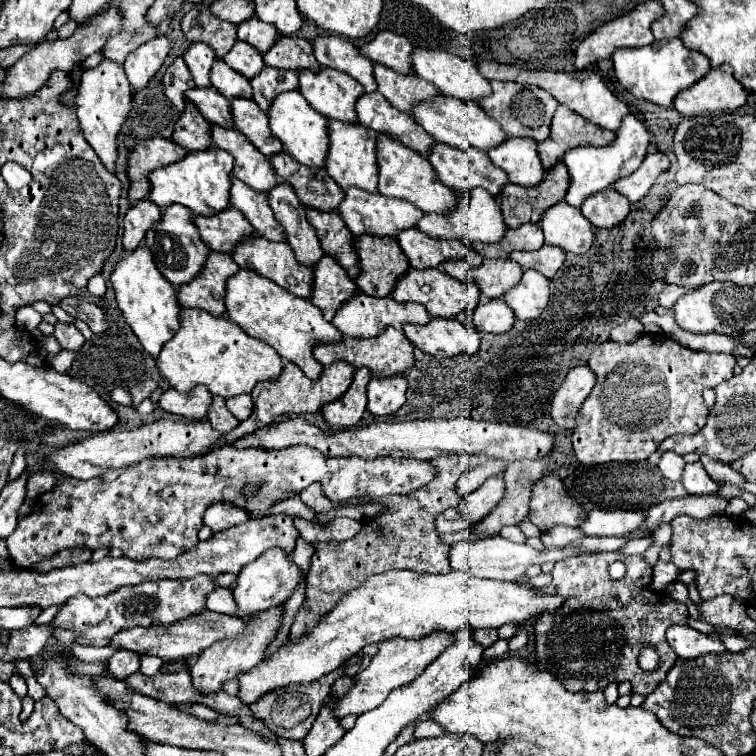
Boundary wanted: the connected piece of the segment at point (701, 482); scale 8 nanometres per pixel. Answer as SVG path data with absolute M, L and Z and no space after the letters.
M700 462L686 464L682 484L688 494L706 494L706 492L716 492L720 488L718 484L714 484L714 480L710 480L708 472Z

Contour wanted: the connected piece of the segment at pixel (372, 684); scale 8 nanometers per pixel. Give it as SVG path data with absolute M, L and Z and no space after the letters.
M434 632L422 640L404 640L404 638L392 638L380 644L380 652L370 660L370 664L356 674L356 684L350 688L350 694L334 700L334 716L340 720L348 714L362 714L366 710L372 710L380 706L386 696L400 686L410 684L416 676L424 672L424 668L452 642L452 634L448 632Z

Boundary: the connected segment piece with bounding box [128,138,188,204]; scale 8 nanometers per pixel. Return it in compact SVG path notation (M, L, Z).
M150 138L138 142L128 158L128 178L132 184L128 192L128 200L134 204L138 200L148 198L150 194L148 174L156 168L182 160L186 154L188 152L182 146L164 138Z

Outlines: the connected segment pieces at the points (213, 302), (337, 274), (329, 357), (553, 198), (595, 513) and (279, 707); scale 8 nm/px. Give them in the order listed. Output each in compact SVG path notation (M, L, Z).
M212 252L202 268L202 274L190 284L178 288L178 302L184 308L200 308L212 316L222 316L226 312L226 280L238 272L238 264L230 254Z
M324 256L314 266L314 292L310 302L316 304L330 322L336 310L358 292L356 282L346 274L332 256Z
M386 328L384 334L380 334L378 338L372 340L358 340L358 338L350 338L344 336L340 344L320 344L314 348L314 358L328 368L332 362L348 362L354 368L370 368L372 376L376 378L390 378L390 376L398 376L404 374L406 370L410 370L414 366L414 346L410 344L410 340L406 340L402 330L396 328Z
M558 162L552 170L548 170L544 182L536 188L506 184L498 198L506 226L518 228L526 222L538 224L550 206L564 200L568 186L570 176L562 162Z
M592 510L580 530L588 536L626 536L626 538L646 538L652 530L644 524L644 512L632 510Z
M320 678L320 680L304 684L304 686L280 688L280 690L274 690L274 692L262 696L262 700L252 704L250 710L254 710L254 716L258 716L274 734L288 738L288 740L304 740L304 736L310 732L312 722L316 720L316 716L322 708L322 700L330 692L332 684L334 684L334 678Z

